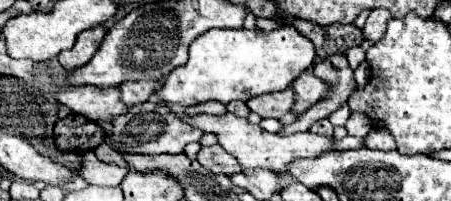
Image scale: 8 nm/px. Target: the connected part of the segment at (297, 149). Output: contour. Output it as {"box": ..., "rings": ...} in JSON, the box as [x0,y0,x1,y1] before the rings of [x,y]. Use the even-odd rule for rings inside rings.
{"box":[183,112,335,174],"rings":[[[227,112],[225,116],[183,116],[183,120],[187,120],[191,126],[201,128],[203,132],[213,132],[217,134],[219,144],[237,158],[237,162],[241,164],[243,170],[247,168],[267,168],[273,170],[277,174],[287,172],[287,166],[295,160],[295,158],[317,158],[321,154],[327,152],[335,152],[333,144],[335,138],[333,136],[323,136],[323,134],[313,134],[313,132],[299,132],[299,134],[291,134],[291,136],[279,136],[279,134],[271,134],[267,130],[263,130],[261,126],[251,124],[247,118],[235,116],[231,112]]]}

